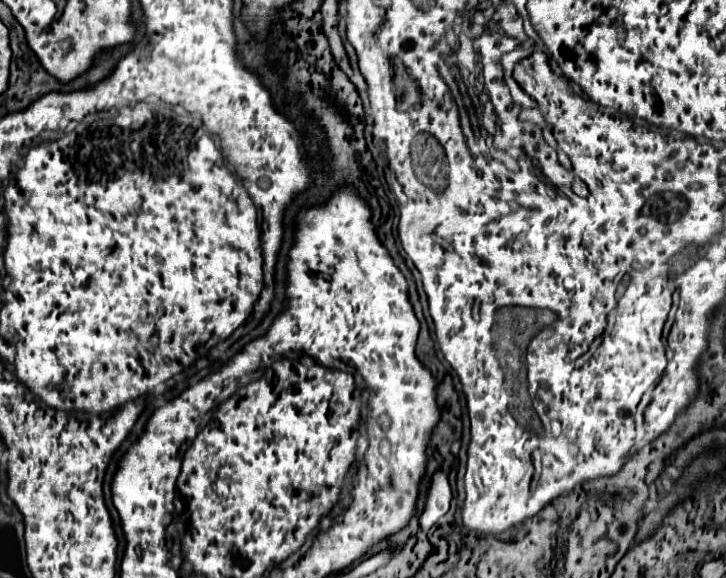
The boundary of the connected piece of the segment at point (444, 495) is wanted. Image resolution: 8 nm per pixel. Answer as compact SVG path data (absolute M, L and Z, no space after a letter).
M440 470L440 472L434 474L434 480L430 484L426 508L424 508L422 516L420 516L420 526L424 530L428 530L438 518L442 518L448 512L450 502L452 502L452 488L448 484L446 474Z

